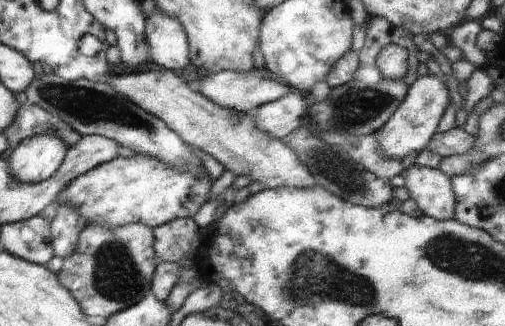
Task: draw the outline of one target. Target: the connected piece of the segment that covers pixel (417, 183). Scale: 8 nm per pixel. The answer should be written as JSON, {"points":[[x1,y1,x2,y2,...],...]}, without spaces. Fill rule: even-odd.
{"points":[[411,165,404,171,405,187,419,209,436,220,454,219,455,194,450,180,438,169]]}

